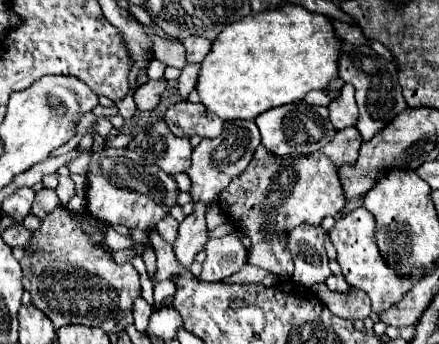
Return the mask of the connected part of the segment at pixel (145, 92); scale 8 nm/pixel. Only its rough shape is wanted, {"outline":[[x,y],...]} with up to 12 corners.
{"outline":[[148,79],[134,93],[138,109],[154,109],[168,81]]}

